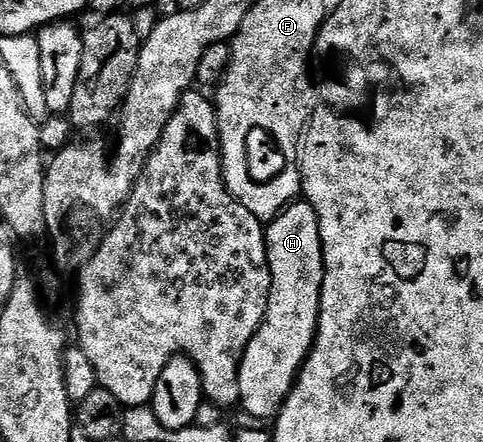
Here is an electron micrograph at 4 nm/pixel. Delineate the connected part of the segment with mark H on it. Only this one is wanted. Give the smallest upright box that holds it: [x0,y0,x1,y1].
[238,200,326,418]

